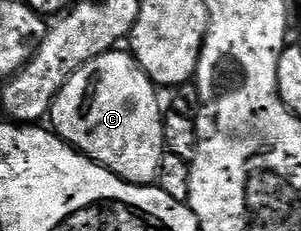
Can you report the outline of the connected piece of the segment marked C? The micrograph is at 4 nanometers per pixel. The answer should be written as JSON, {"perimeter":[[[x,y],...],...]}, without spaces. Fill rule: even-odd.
{"perimeter":[[[111,51],[84,63],[56,95],[48,121],[51,121],[53,132],[85,157],[91,157],[97,165],[111,169],[117,177],[133,185],[153,185],[158,180],[162,154],[167,152],[162,126],[164,108],[158,102],[159,90],[137,59],[129,52],[118,52],[122,51]]]}

